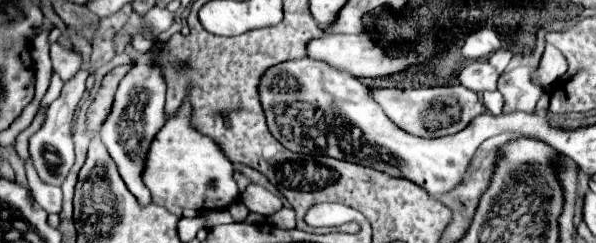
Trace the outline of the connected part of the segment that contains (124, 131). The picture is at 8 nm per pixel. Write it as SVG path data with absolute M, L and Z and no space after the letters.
M128 49L128 55L134 59L136 67L122 79L116 97L110 119L106 119L100 139L106 145L110 157L118 165L118 171L132 191L132 195L142 203L150 203L150 191L142 183L142 167L146 159L146 147L150 145L150 139L162 129L164 125L164 95L166 95L166 83L158 71L158 67L152 63L152 53L136 53L134 49Z

